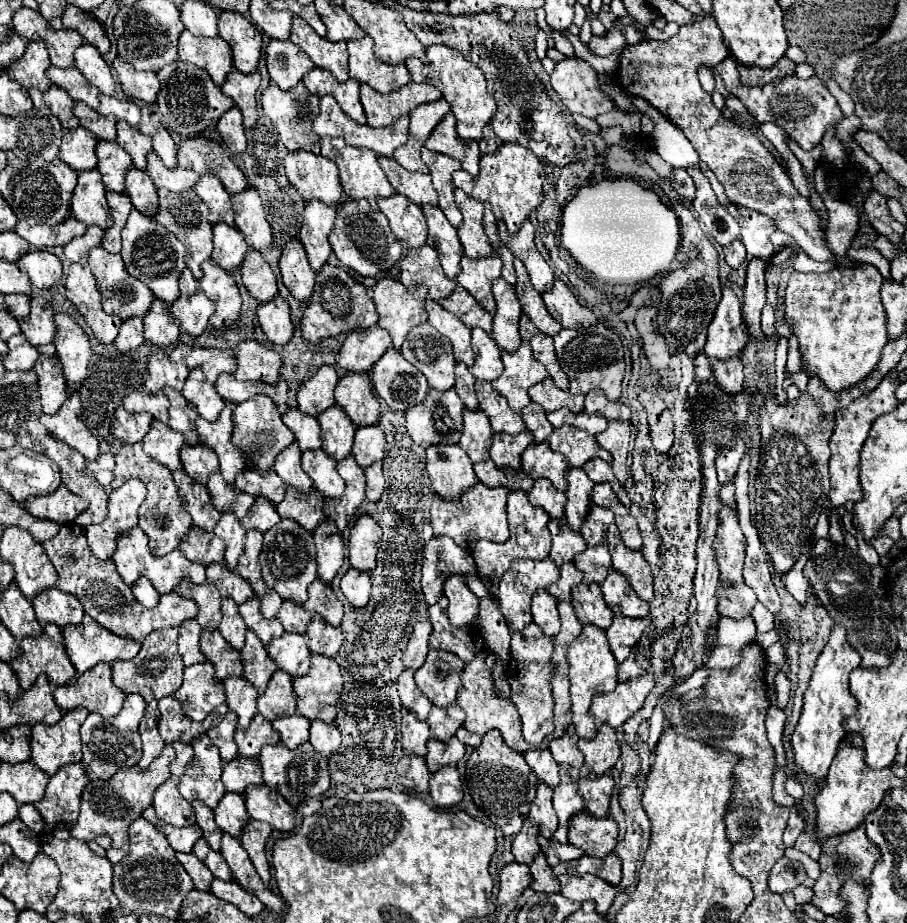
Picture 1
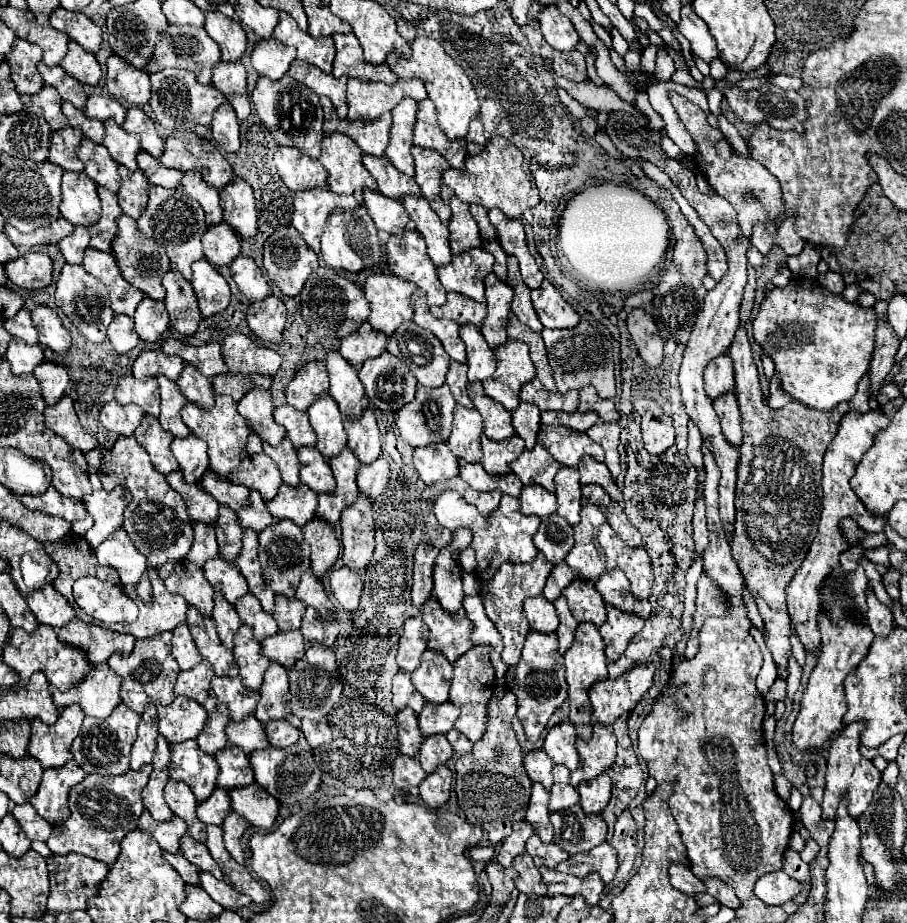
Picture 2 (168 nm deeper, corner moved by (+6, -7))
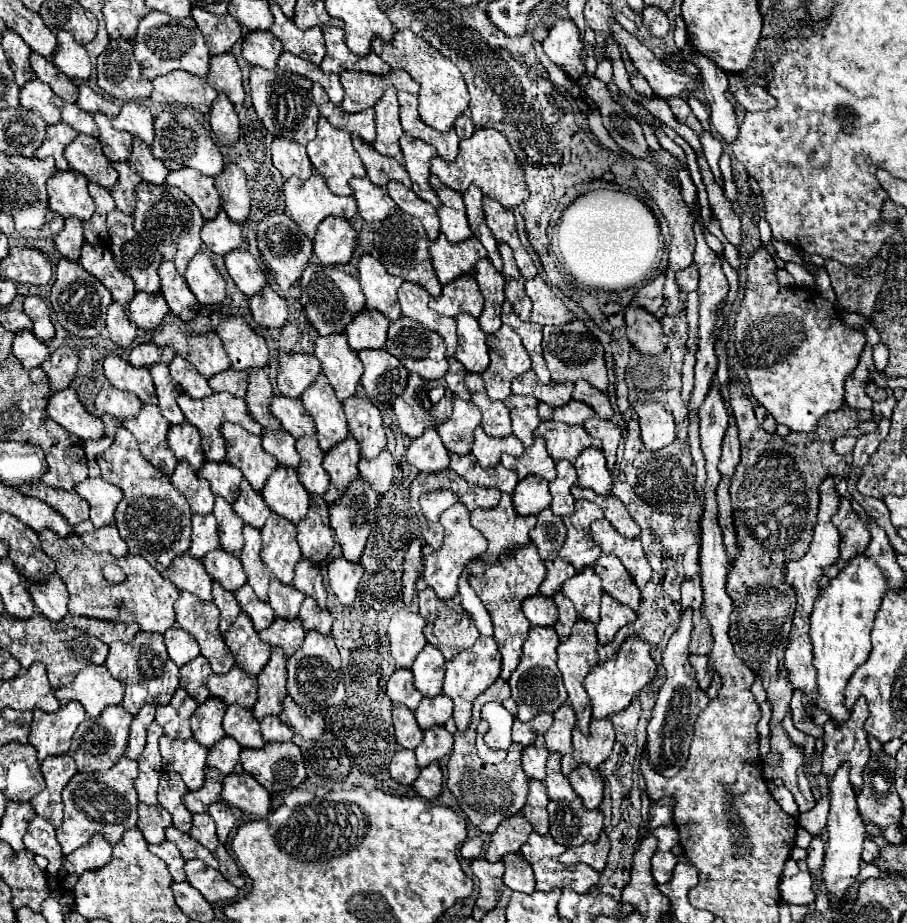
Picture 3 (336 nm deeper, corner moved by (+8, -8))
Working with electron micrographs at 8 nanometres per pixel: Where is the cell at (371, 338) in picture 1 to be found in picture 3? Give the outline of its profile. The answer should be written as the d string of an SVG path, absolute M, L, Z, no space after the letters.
M364 310L346 328L348 344L354 352L368 350L368 348L380 350L386 344L386 330L388 330L388 320L384 320L380 312Z

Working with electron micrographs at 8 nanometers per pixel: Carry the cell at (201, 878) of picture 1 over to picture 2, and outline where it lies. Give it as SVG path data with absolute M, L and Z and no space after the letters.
M164 851L164 859L180 873L180 877L184 879L184 883L190 883L190 885L198 885L198 869L186 861L180 853L178 855L170 855Z

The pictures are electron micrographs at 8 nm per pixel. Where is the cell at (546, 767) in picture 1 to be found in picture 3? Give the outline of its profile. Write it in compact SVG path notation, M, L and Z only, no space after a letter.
M538 736L534 746L526 746L522 752L522 768L528 778L534 780L544 780L546 776L546 760L548 760L548 750L544 746L544 738Z

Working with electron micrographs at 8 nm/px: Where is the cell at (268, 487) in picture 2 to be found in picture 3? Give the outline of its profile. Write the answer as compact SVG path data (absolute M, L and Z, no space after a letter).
M232 422L222 424L222 434L226 438L226 462L240 468L252 488L262 492L268 476L276 470L278 464L262 450L260 436L254 436Z

